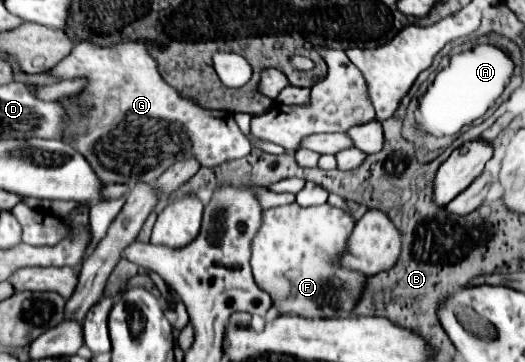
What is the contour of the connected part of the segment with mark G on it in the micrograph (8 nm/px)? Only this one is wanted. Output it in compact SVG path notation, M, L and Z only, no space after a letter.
M79 42L55 68L53 74L59 78L89 78L89 86L79 92L89 112L87 122L73 122L75 142L71 142L83 156L89 160L91 168L105 184L153 184L169 166L177 160L195 158L201 166L219 166L227 160L243 158L251 152L249 140L241 134L235 124L233 114L223 110L201 108L195 100L183 98L173 86L169 86L157 72L155 60L149 56L145 42L125 42L101 48L89 42Z

